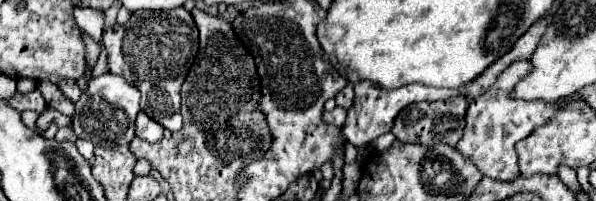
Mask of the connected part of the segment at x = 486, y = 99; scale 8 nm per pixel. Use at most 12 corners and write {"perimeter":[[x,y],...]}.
{"perimeter":[[514,62],[468,106],[456,148],[488,178],[518,178],[514,144],[570,98],[522,102]]}

